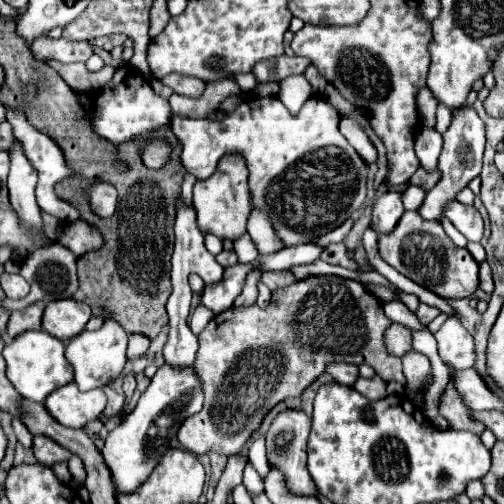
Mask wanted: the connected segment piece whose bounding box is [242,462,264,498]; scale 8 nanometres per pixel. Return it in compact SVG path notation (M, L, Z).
M248 462L248 468L244 470L244 482L242 482L242 484L246 486L246 490L248 490L248 494L250 494L252 498L264 492L264 484L260 482L260 478L258 478L256 470L250 466L250 462Z

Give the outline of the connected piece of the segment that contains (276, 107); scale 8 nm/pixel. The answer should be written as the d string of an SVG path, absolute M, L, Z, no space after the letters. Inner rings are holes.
M322 96L306 100L298 116L292 116L278 98L254 98L254 102L242 102L234 112L212 112L202 120L188 120L184 116L172 116L170 128L182 146L182 162L188 172L198 180L210 178L220 158L226 154L240 154L250 172L248 188L250 202L256 210L264 212L284 246L306 244L316 234L326 234L338 228L354 210L358 210L366 198L366 164L340 134L340 114Z

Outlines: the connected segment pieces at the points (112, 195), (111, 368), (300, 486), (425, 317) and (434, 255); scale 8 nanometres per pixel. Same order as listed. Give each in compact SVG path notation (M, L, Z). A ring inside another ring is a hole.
M98 182L92 184L88 190L88 200L90 210L100 218L107 218L114 214L118 203L118 193L116 188L110 184Z
M112 320L104 322L104 326L96 332L84 330L78 336L74 336L66 346L66 358L74 368L74 382L78 384L78 388L92 390L114 382L122 374L126 364L126 342L126 332Z
M284 410L280 412L268 434L266 434L266 452L268 452L268 464L272 468L278 468L284 474L286 488L292 494L300 496L318 496L316 484L310 478L306 470L306 442L308 442L308 432L310 432L310 418L302 410Z
M420 304L418 310L416 310L420 324L430 324L438 314L440 314L440 310L436 310L434 306L428 306L428 304Z
M404 212L396 230L378 240L380 256L410 280L432 288L442 298L466 298L478 288L478 262L466 248L456 246L436 220L422 220L416 212Z

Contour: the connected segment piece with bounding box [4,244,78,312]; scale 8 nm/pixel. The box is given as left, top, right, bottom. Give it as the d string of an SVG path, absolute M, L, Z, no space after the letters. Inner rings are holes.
M54 244L52 248L46 250L36 250L21 263L20 274L30 282L32 290L24 300L4 300L6 308L12 310L22 310L26 304L34 304L38 300L50 302L50 300L60 300L60 298L70 298L70 292L78 290L78 278L76 278L76 256L68 252L64 246Z

